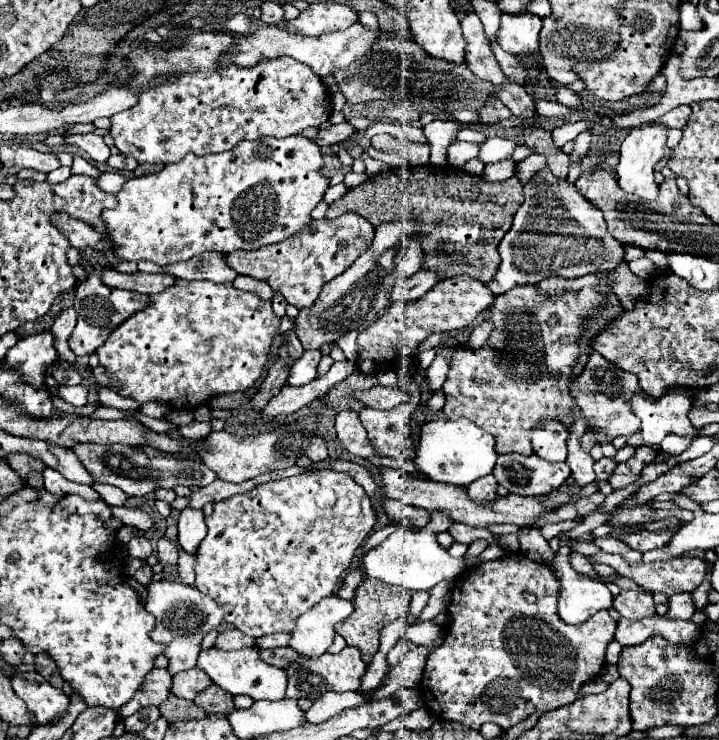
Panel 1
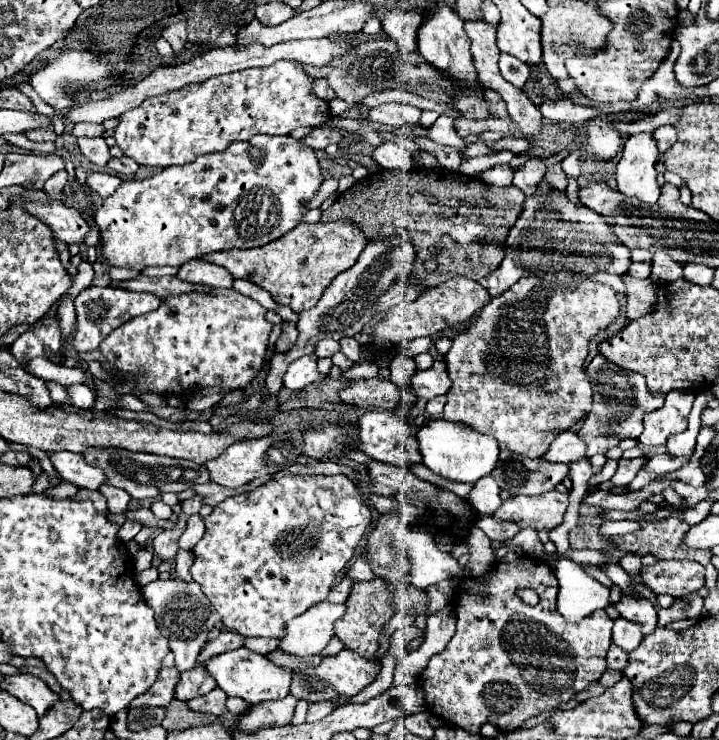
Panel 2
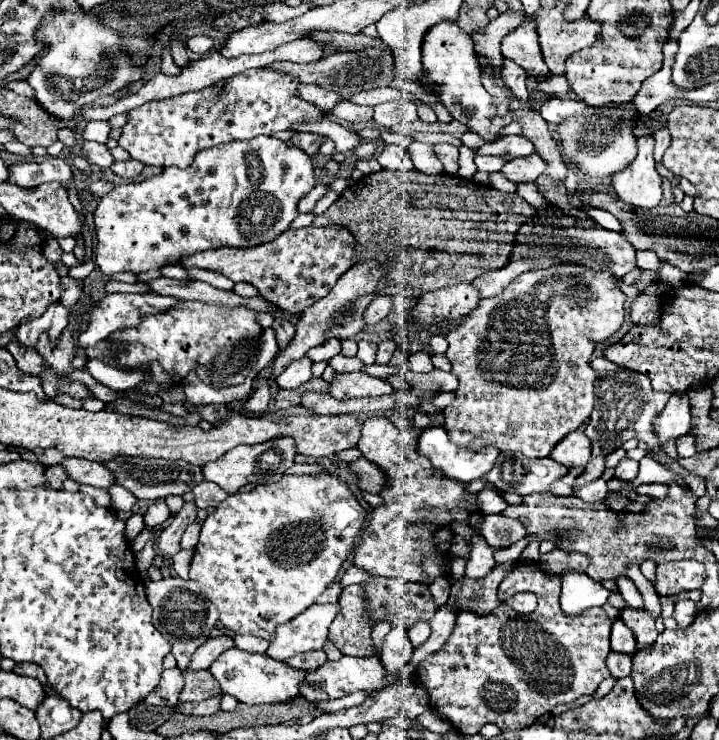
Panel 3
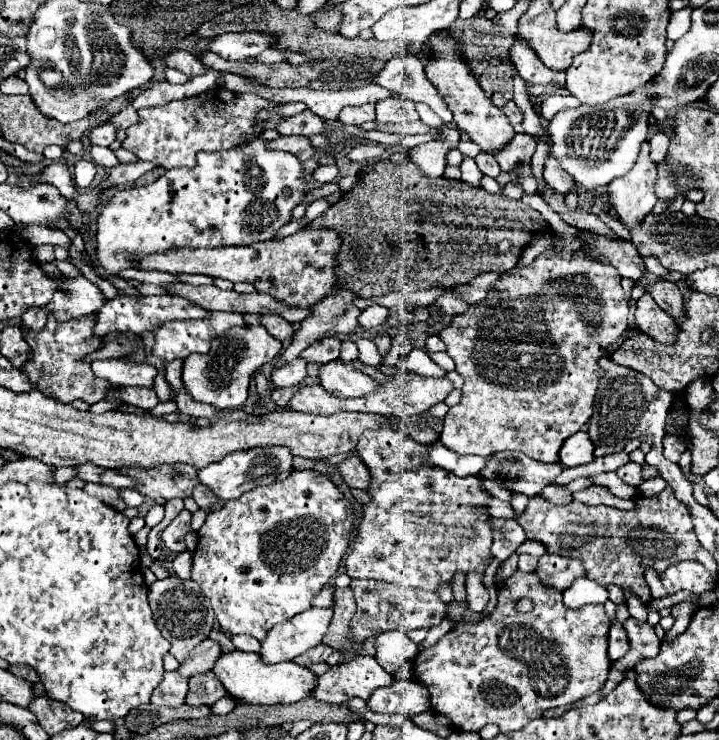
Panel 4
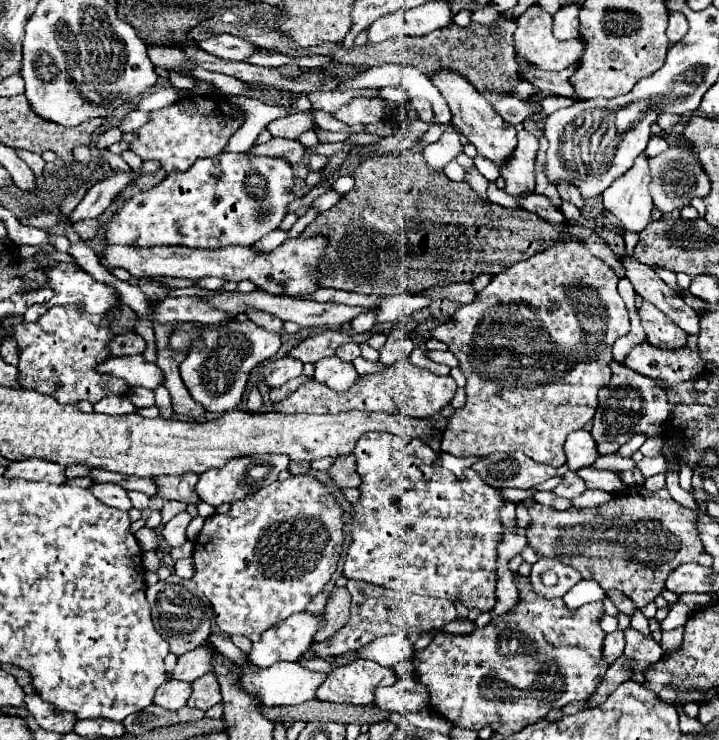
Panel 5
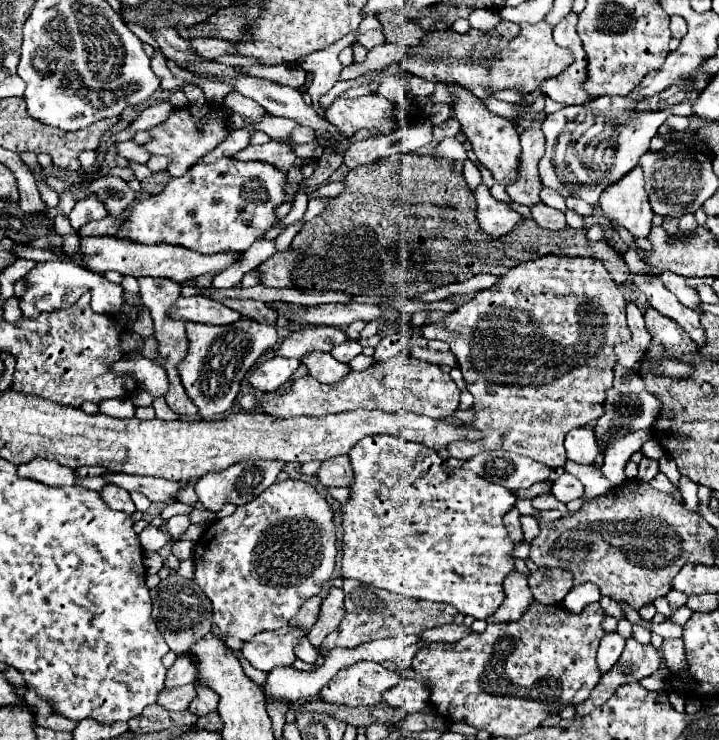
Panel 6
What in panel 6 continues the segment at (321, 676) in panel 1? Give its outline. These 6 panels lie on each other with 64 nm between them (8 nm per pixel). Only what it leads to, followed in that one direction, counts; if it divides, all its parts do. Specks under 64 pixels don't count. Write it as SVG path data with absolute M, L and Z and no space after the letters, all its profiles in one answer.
M356 662L338 672L322 690L320 698L346 706L378 704L382 692L400 680L398 672L376 662Z

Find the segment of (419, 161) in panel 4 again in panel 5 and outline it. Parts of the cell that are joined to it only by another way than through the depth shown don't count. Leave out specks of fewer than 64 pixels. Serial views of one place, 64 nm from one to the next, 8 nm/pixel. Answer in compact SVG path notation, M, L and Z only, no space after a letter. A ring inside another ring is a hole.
M448 126L442 134L442 138L434 144L428 144L422 148L422 158L426 160L426 164L430 166L430 170L438 170L438 166L432 168L432 164L446 164L454 158L454 154L460 152L460 142L450 142L450 140L458 140L458 132ZM456 144L456 146L454 146Z

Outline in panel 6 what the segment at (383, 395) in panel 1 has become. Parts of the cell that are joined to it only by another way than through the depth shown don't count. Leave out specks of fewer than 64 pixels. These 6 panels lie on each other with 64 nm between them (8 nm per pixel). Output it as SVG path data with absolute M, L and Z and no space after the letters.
M312 352L306 358L302 358L302 364L308 366L308 374L324 384L340 384L342 376L348 376L352 368L344 362L338 362L332 354L324 352Z

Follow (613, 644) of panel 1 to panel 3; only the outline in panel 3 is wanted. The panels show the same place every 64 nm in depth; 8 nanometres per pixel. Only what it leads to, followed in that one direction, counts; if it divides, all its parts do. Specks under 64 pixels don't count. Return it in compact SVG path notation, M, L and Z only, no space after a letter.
M611 651L606 660L613 677L620 679L630 675L632 670L631 656Z

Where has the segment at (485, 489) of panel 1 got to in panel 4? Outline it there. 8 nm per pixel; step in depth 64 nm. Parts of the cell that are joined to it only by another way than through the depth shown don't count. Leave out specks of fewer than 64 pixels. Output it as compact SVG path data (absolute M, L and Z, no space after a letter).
M492 498L492 500L488 502L488 512L490 512L490 516L494 516L494 518L512 518L512 514L514 514L512 506L510 506L508 502L498 500L498 498Z

